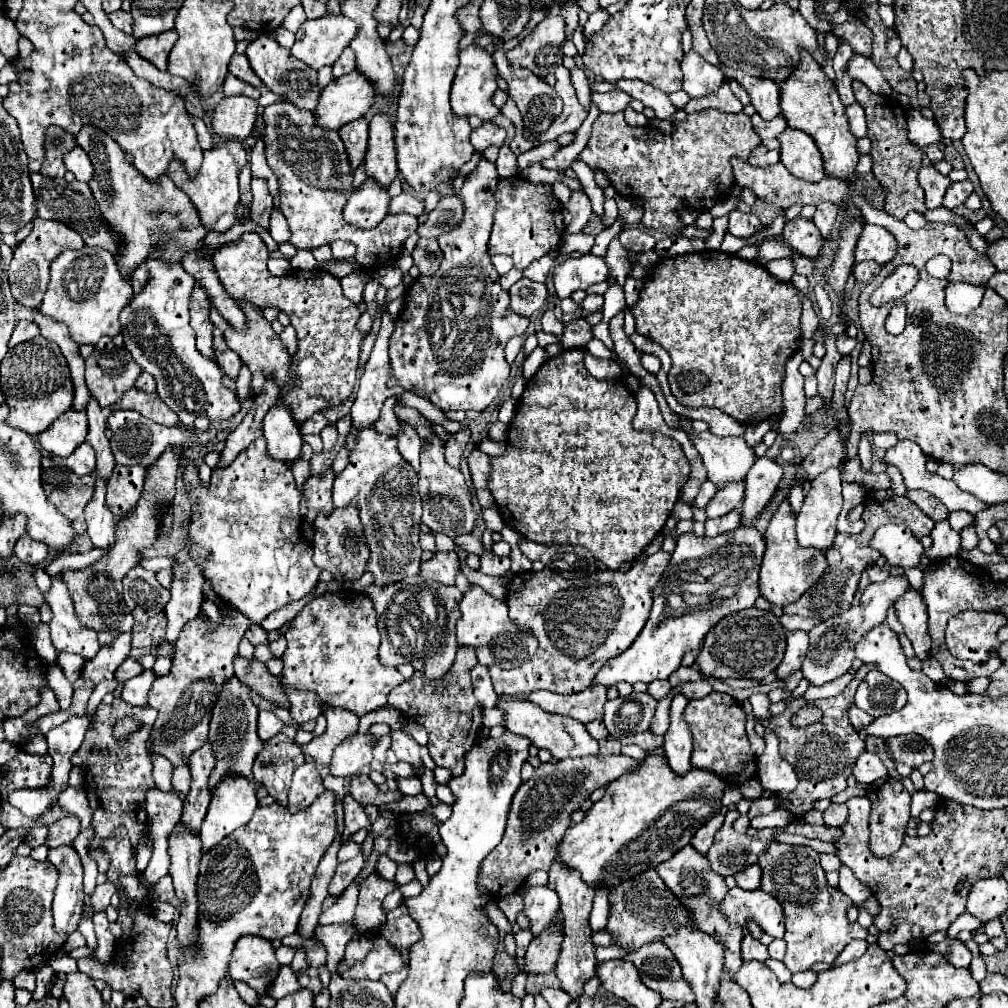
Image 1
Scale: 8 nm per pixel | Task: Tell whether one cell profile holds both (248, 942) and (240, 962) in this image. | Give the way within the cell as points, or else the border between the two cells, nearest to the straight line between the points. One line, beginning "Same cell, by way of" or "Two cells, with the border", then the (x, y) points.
Same cell, by way of (247, 952)

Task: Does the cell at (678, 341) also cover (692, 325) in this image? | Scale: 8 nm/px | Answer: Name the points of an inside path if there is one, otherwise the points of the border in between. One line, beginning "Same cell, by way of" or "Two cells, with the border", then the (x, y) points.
Same cell, by way of (691, 344)

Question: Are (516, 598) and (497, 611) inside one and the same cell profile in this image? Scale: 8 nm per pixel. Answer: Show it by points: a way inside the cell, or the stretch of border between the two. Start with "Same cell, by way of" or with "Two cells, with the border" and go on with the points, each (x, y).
Two cells, with the border (537, 651), (538, 639), (534, 636), (532, 630), (523, 629), (514, 624), (514, 621), (509, 617), (508, 605), (505, 600)

